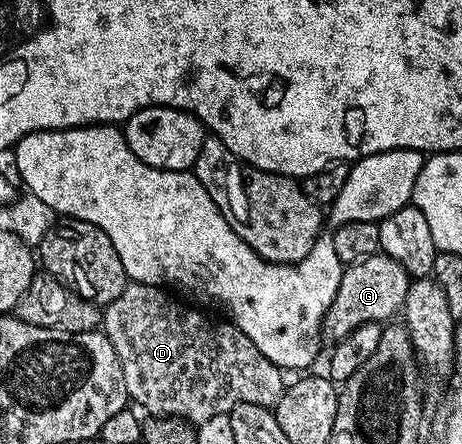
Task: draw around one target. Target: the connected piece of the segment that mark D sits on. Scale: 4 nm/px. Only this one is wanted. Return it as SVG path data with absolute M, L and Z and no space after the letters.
M135 281L126 283L119 299L115 299L109 305L104 306L103 332L108 337L111 347L115 347L115 355L119 355L119 367L123 367L123 383L129 392L129 401L134 406L142 405L146 409L144 411L146 414L154 417L180 417L182 421L187 421L194 427L203 424L207 419L215 419L215 415L229 414L239 403L255 403L264 409L273 409L287 388L286 374L283 370L275 363L271 363L271 359L267 359L267 355L263 355L263 351L259 351L259 347L255 347L255 343L251 343L251 339L247 339L247 335L236 325L228 320L225 320L226 322L212 321L211 318L204 317L199 310L188 309L187 306L172 301L168 295L170 296L164 288L156 285L144 285Z

